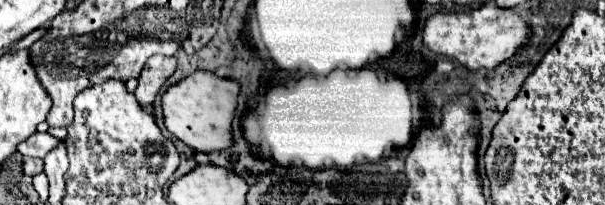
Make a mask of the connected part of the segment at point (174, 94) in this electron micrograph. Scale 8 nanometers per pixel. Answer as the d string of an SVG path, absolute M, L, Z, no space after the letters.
M196 71L186 79L172 85L164 97L164 125L166 129L178 137L182 143L192 147L194 151L224 151L234 145L232 135L232 119L238 105L240 83L224 77L216 77L214 73Z

